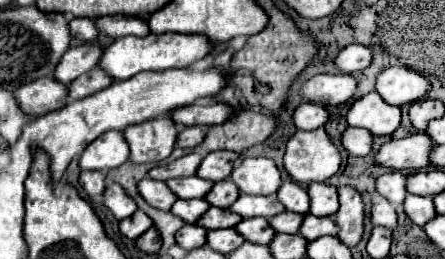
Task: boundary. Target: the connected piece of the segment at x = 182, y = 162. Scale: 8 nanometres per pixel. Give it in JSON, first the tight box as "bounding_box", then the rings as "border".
{"bounding_box":[148,152,204,180],"border":[[[192,152],[188,156],[182,156],[182,158],[174,160],[174,162],[170,162],[170,164],[154,166],[148,172],[148,178],[154,178],[154,180],[170,180],[170,178],[184,178],[184,176],[196,174],[202,158],[204,156],[200,156],[198,152]]]}

